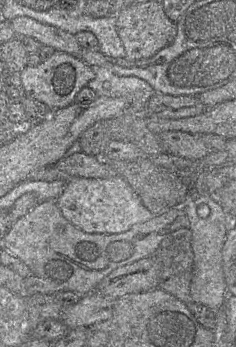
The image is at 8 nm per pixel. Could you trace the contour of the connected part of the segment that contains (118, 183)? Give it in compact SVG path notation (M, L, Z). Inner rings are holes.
M119 174L105 179L72 177L66 182L63 192L56 199L56 204L71 224L87 233L123 233L154 216Z

